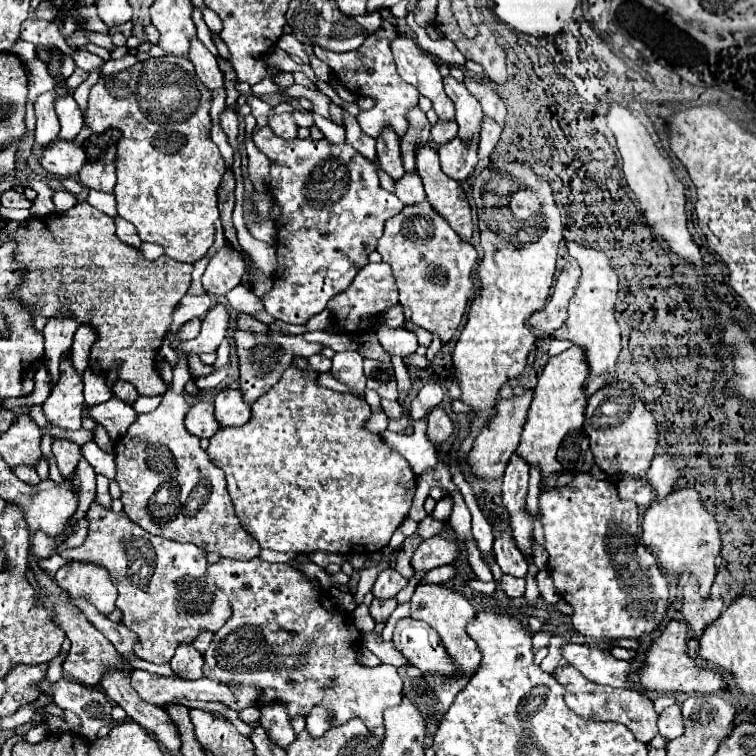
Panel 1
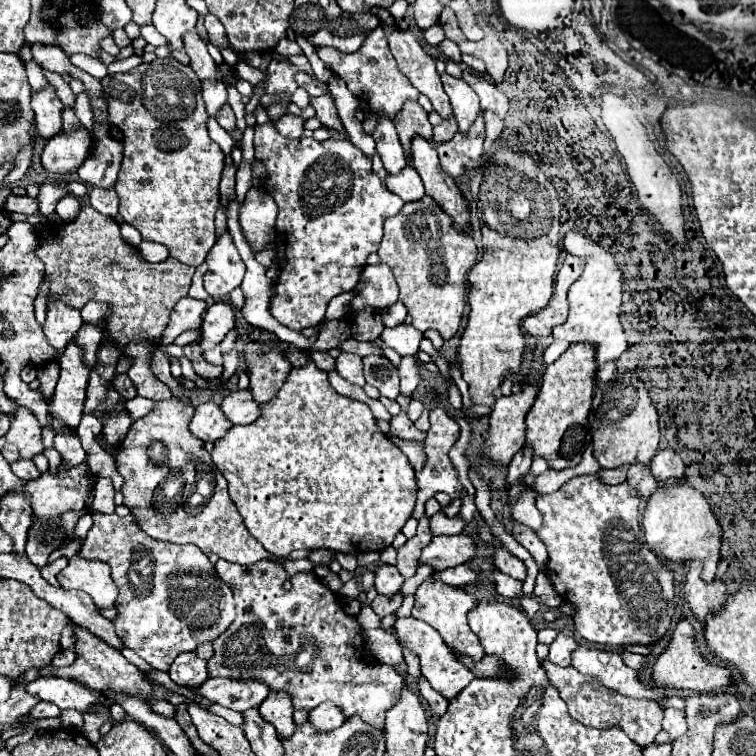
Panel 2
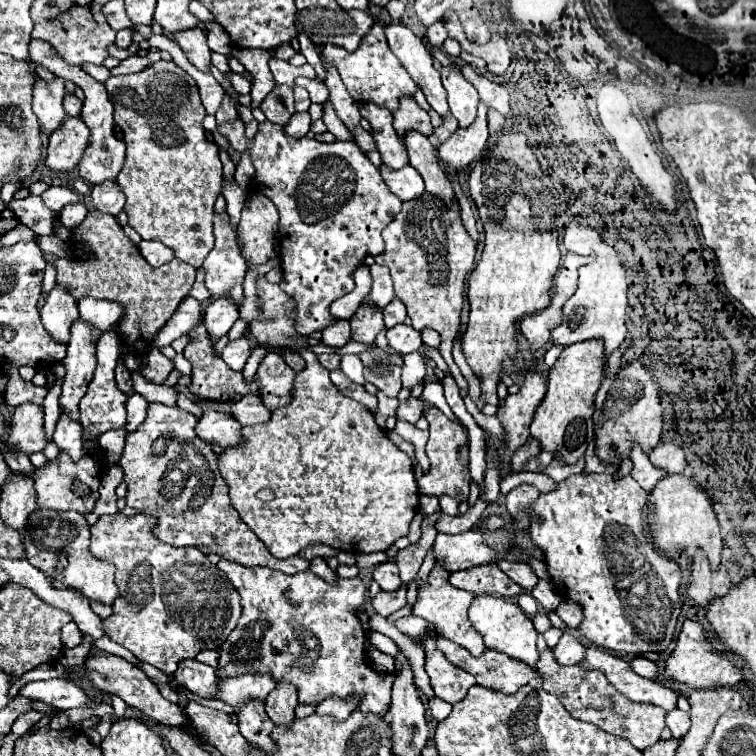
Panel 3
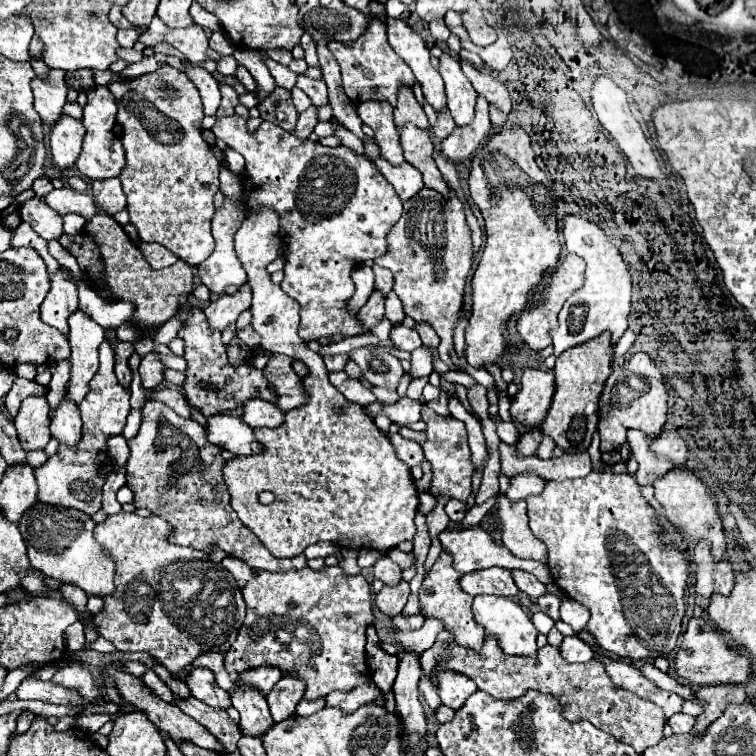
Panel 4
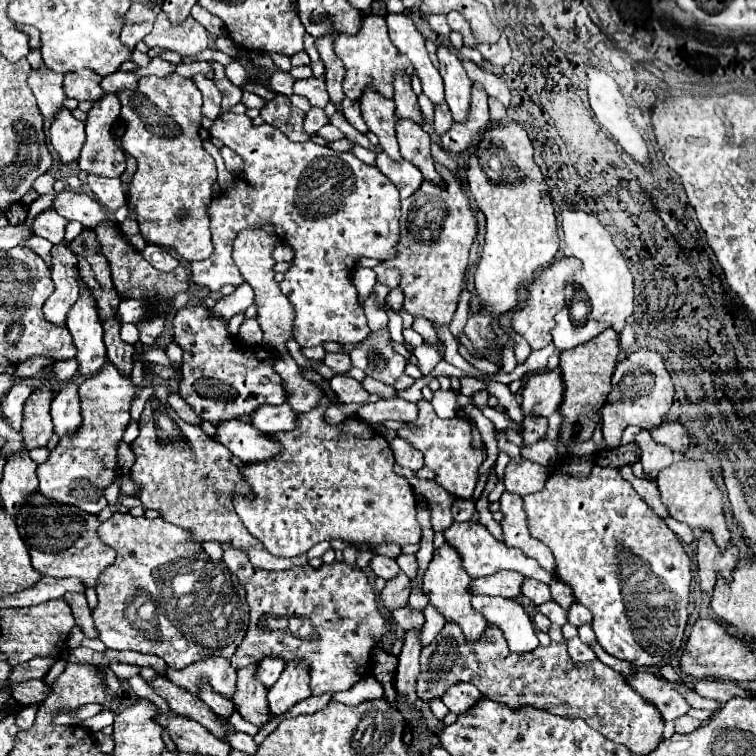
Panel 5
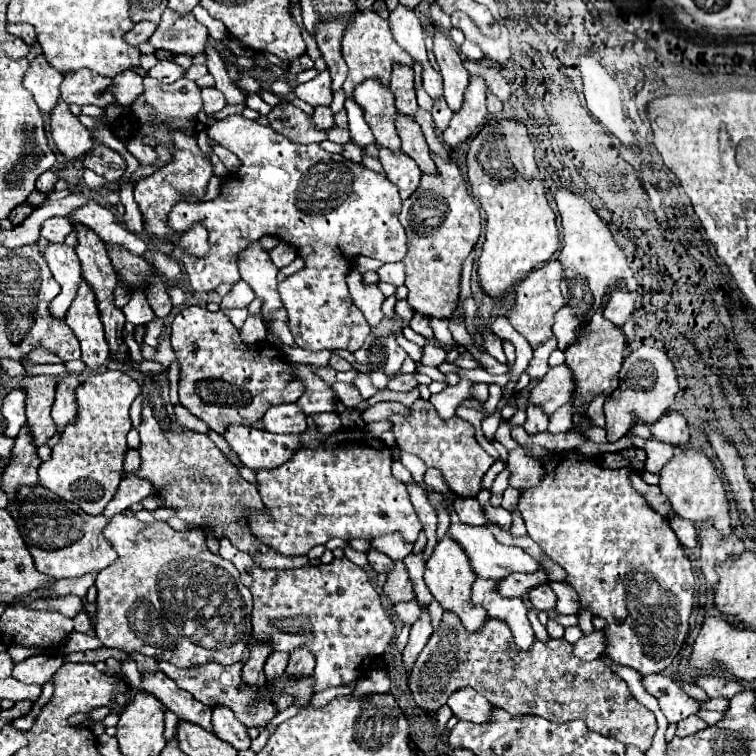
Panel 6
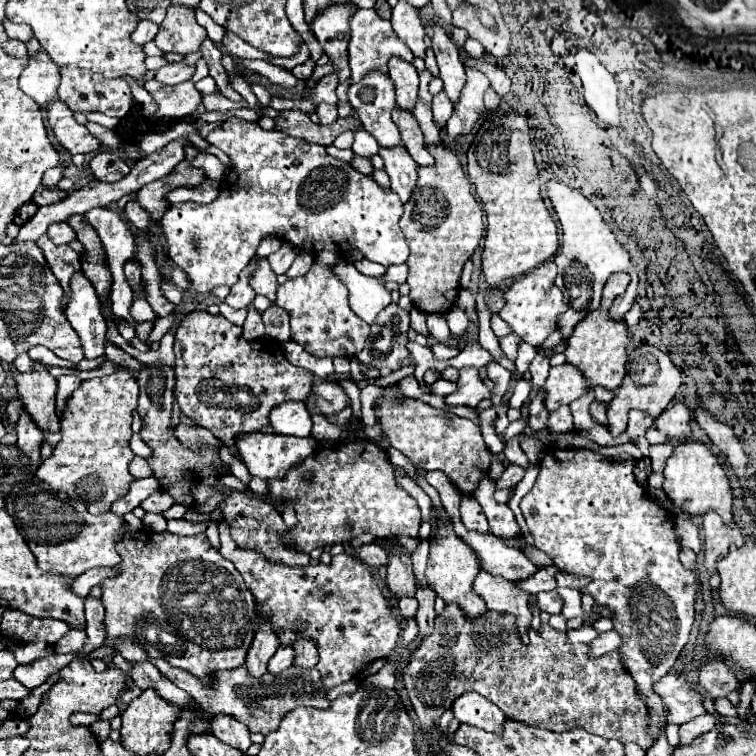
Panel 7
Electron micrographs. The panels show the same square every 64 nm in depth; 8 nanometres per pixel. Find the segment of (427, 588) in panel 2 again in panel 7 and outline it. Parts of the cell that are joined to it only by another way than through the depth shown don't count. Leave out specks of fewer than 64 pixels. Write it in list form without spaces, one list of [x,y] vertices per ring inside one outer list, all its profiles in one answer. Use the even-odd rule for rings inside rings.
[[[448,514],[438,518],[438,530],[430,540],[430,558],[428,558],[428,568],[426,568],[428,584],[436,590],[436,594],[442,596],[446,604],[458,602],[460,608],[468,612],[468,616],[482,616],[488,608],[484,600],[472,590],[474,578],[478,576],[480,568],[482,566],[480,566],[478,554],[464,540],[460,540],[460,536],[454,532],[452,518]]]

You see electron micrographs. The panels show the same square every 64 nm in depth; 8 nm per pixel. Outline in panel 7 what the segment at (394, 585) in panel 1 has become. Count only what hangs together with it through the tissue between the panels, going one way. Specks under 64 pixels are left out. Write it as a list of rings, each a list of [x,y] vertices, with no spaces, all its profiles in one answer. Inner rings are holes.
[[[364,544],[364,546],[360,546],[360,548],[354,548],[352,554],[354,554],[356,558],[360,558],[362,562],[366,562],[368,566],[380,568],[380,566],[386,566],[386,564],[388,564],[388,562],[386,562],[388,554],[386,554],[386,550],[384,550],[382,546],[378,546],[378,544]]]

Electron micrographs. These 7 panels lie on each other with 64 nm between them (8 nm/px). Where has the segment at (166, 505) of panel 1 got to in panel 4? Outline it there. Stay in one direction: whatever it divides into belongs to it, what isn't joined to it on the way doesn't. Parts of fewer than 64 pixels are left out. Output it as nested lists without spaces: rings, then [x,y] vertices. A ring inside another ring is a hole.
[[[146,400],[140,432],[128,440],[128,446],[130,460],[126,466],[126,484],[134,492],[134,506],[148,508],[152,514],[168,520],[176,528],[172,542],[204,552],[210,552],[210,546],[218,546],[226,554],[244,558],[248,566],[268,572],[288,572],[290,568],[300,570],[306,566],[304,556],[288,560],[274,558],[238,520],[228,502],[230,494],[222,476],[226,464],[222,450],[206,440],[206,432],[196,420],[184,420],[166,404]]]

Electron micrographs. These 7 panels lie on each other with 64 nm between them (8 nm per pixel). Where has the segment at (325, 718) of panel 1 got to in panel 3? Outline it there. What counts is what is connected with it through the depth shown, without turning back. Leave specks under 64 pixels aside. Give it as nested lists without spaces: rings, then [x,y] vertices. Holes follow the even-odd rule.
[[[352,694],[350,698],[336,698],[336,696],[328,696],[318,708],[316,708],[316,714],[320,716],[332,716],[336,720],[346,720],[354,708],[358,708],[360,704],[360,698],[358,694]]]

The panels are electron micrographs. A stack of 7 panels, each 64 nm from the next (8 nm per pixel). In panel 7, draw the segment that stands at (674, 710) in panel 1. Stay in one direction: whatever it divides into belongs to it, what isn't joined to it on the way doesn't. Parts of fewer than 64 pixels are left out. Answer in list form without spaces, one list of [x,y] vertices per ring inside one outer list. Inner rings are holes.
[[[704,714],[704,716],[698,716],[696,720],[690,720],[688,724],[682,724],[680,726],[680,744],[692,744],[694,738],[710,732],[716,728],[716,718],[712,714]]]

